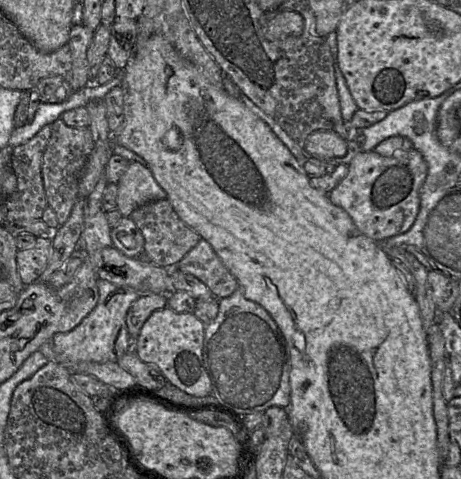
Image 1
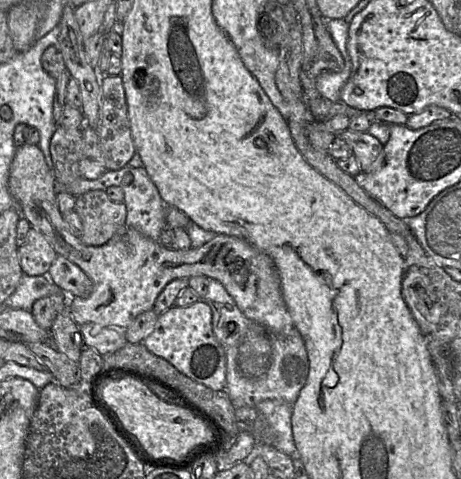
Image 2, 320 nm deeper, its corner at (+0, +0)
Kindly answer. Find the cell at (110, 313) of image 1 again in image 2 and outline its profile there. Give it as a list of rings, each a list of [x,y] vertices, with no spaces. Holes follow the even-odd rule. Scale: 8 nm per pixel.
[[[34,144],[17,147],[10,166],[8,188],[15,204],[18,205],[21,216],[30,223],[31,227],[47,238],[58,255],[76,264],[92,280],[93,290],[90,296],[87,298],[75,296],[71,304],[71,314],[78,325],[92,322],[125,330],[139,314],[153,309],[158,295],[170,281],[178,278],[189,279],[193,276],[205,276],[219,281],[248,319],[276,332],[289,331],[291,327],[294,327],[282,296],[280,278],[273,261],[268,255],[243,239],[216,234],[210,241],[198,248],[178,250],[167,248],[160,242],[153,241],[125,225],[104,245],[85,245],[64,220],[57,205],[58,186],[54,172],[48,167],[39,146]]]

